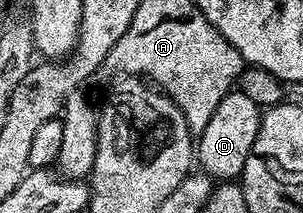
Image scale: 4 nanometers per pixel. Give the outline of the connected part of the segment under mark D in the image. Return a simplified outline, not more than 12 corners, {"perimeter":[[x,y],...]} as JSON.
{"perimeter":[[239,88],[197,134],[197,162],[235,180],[257,140],[261,107]]}

